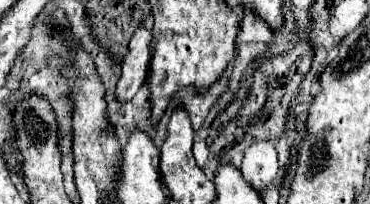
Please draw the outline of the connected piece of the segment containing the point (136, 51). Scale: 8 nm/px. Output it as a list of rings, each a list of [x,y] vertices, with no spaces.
[[[137,28],[131,42],[129,42],[129,54],[123,60],[123,70],[121,78],[117,82],[117,100],[121,104],[127,104],[137,90],[143,86],[147,70],[149,70],[149,60],[151,60],[151,32],[147,28]]]

